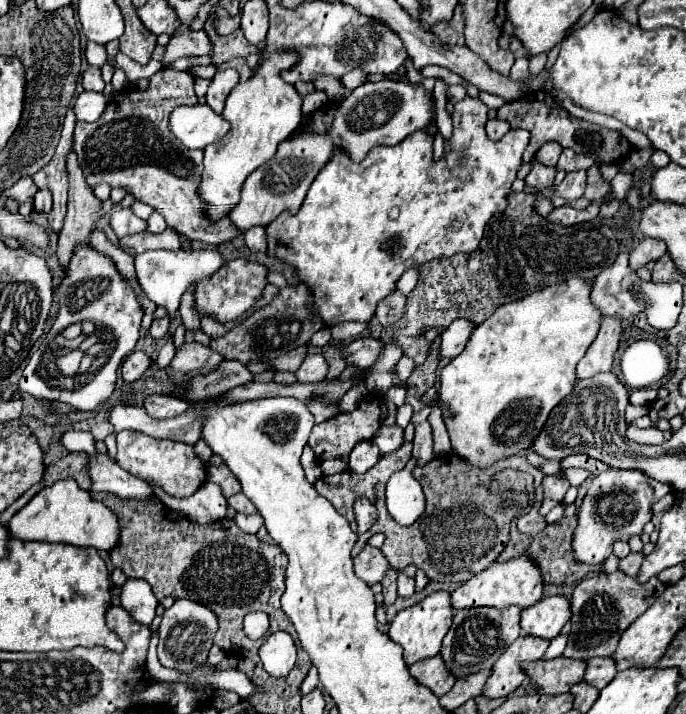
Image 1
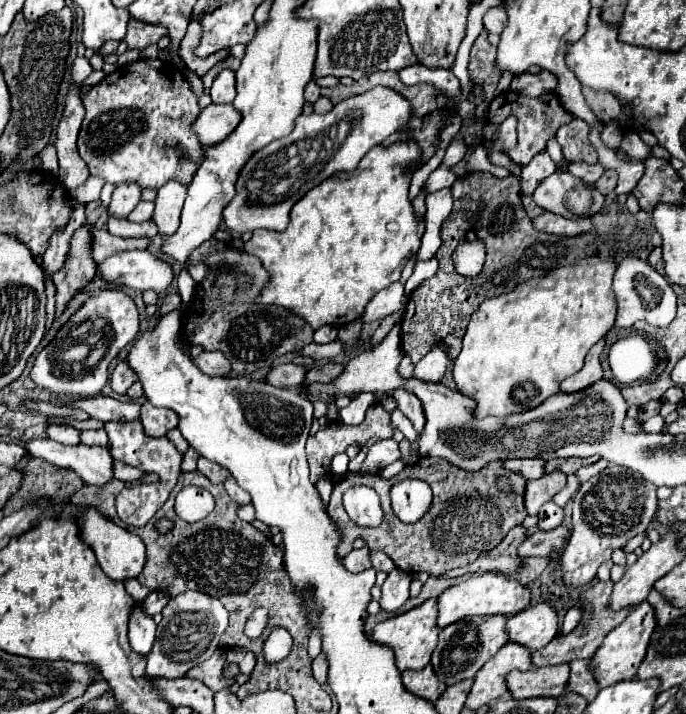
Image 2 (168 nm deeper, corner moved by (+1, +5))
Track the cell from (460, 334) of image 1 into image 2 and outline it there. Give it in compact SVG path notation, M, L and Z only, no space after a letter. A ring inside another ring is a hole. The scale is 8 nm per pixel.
M434 343L432 349L424 355L422 361L416 363L416 369L414 369L414 377L422 379L422 381L432 381L432 383L438 383L446 371L446 365L448 365L448 355L446 355L446 343Z

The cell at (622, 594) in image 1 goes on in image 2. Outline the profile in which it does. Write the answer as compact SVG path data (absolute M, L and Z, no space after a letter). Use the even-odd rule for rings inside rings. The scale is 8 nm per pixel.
M608 579L608 581L596 581L586 591L582 591L582 595L578 599L578 603L582 605L582 619L576 625L576 629L570 635L566 635L566 637L558 635L546 647L534 651L532 653L532 663L536 667L546 667L546 665L556 665L556 663L570 663L574 659L590 659L590 655L594 655L598 651L598 647L602 645L602 641L608 635L608 631L614 629L616 625L620 625L626 619L626 615L634 609L634 607L624 607L622 611L610 611L608 603L610 603L612 587L614 587L614 581Z

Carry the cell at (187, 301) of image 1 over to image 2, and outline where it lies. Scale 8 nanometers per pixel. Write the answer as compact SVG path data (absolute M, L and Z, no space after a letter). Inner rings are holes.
M166 183L166 187L158 191L156 211L152 219L160 229L158 233L160 237L172 237L176 233L184 199L186 199L186 187L182 187L180 183Z

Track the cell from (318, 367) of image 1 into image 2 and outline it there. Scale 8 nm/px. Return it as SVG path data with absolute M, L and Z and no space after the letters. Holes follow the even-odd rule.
M286 363L286 365L278 365L274 367L268 375L266 381L274 387L284 387L284 389L292 389L298 387L306 377L306 367L302 365L294 365L294 363Z

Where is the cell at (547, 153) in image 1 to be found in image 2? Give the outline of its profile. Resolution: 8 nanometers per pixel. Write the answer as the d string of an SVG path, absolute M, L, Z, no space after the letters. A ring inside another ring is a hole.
M546 151L538 153L536 157L532 157L532 161L522 167L522 175L520 175L520 187L522 187L522 193L532 193L534 187L546 179L548 175L552 175L556 171L556 165L554 161L550 159L550 155Z

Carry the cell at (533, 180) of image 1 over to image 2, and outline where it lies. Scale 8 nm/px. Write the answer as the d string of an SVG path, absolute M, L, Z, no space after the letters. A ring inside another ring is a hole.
M554 171L550 177L540 181L540 185L534 191L534 201L544 207L546 211L558 213L562 217L574 217L570 209L566 207L566 195L576 185L582 185L582 181L566 171Z

